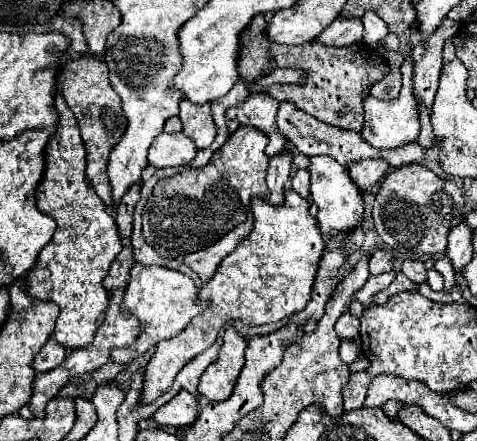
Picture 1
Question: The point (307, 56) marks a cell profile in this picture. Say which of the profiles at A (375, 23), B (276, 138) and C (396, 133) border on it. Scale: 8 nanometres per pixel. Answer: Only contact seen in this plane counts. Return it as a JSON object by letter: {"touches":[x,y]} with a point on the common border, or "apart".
{"A":{"touches":[369,46]},"B":{"touches":[273,97]},"C":{"touches":[364,115]}}

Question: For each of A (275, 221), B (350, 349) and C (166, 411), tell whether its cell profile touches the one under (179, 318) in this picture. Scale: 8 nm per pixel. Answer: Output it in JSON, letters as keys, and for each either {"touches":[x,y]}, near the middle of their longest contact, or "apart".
{"A":{"touches":[185,326]},"B":"apart","C":"apart"}

